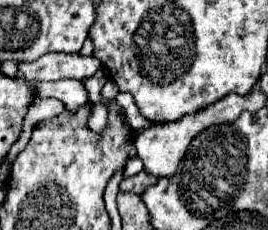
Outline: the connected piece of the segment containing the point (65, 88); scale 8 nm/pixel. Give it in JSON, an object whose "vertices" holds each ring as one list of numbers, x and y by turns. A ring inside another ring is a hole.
{"vertices":[[57,81,57,83,35,83,36,97,57,97,65,103,65,107,69,111,77,111,81,105,85,105,87,99,87,91,83,87,81,81]]}

